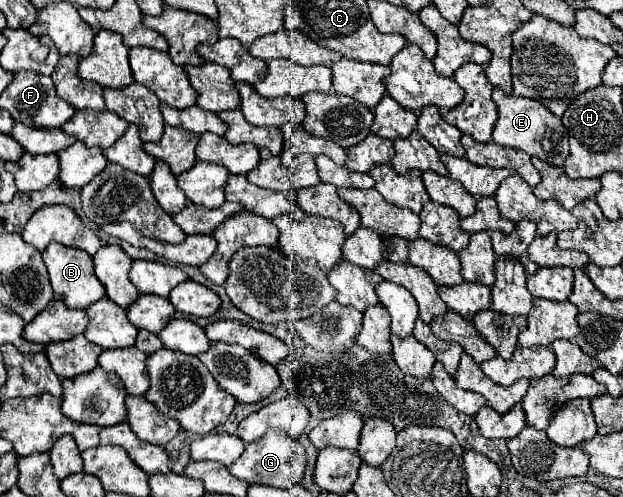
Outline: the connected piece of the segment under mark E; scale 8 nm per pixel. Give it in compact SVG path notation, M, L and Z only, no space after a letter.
M494 87L492 99L498 107L498 121L492 131L492 139L498 145L508 145L514 149L522 149L532 157L538 157L550 165L564 165L568 157L568 139L566 139L566 127L562 125L560 119L556 119L542 103L534 99L524 99L524 97L514 97L506 95L500 87Z

